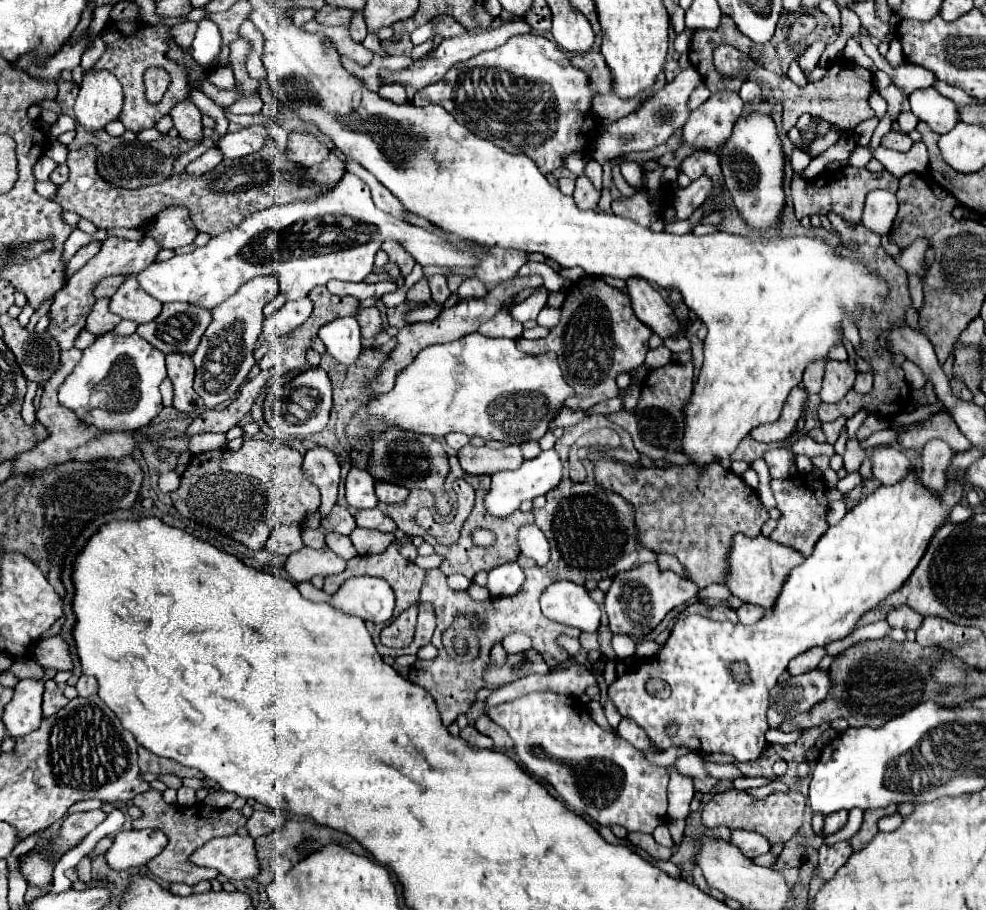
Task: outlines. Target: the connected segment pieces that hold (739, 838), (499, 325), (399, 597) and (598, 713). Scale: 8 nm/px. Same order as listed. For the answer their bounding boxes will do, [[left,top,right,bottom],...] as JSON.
[[730,831,772,859],[478,309,522,339],[324,543,426,617],[588,701,616,733]]

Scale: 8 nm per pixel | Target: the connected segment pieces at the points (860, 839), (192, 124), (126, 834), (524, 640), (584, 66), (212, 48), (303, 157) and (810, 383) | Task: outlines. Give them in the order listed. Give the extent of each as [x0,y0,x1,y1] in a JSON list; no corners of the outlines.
[[850,805,898,851],[170,101,202,141],[106,829,166,871],[502,633,531,653],[572,51,610,95],[192,17,222,65],[288,131,330,167],[804,361,826,393]]

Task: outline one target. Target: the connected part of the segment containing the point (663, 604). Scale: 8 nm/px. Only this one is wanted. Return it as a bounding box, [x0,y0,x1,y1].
[606,563,700,639]

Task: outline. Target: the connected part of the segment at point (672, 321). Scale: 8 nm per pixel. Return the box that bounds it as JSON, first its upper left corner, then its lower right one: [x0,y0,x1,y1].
[626,281,682,339]

